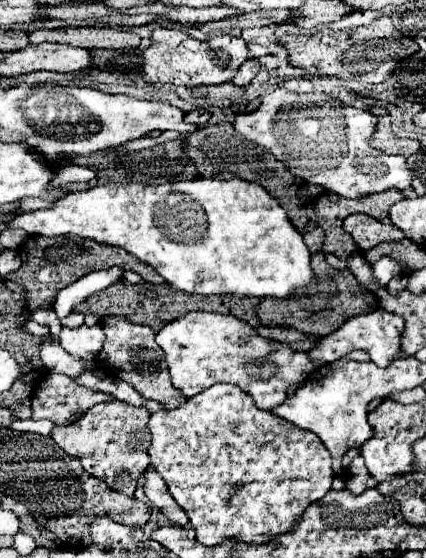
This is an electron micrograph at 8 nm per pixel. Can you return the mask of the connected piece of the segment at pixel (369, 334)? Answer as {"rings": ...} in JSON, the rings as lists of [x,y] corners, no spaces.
{"rings":[[[379,308],[365,316],[353,316],[353,318],[345,320],[345,324],[339,330],[323,336],[321,342],[317,342],[317,346],[313,346],[313,350],[309,350],[309,356],[319,364],[329,364],[329,362],[343,358],[347,352],[361,348],[361,350],[369,352],[371,360],[377,366],[383,368],[383,366],[389,366],[389,362],[395,358],[395,352],[401,346],[399,344],[401,332],[403,332],[403,320],[397,314],[391,314],[391,312]]]}

